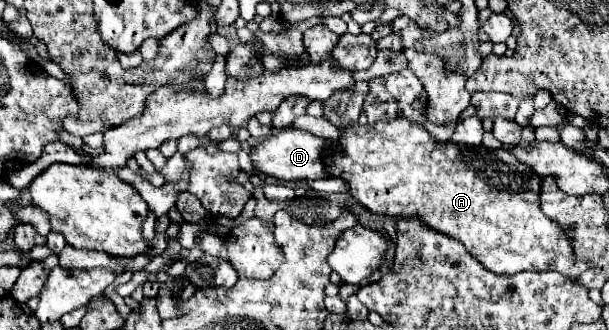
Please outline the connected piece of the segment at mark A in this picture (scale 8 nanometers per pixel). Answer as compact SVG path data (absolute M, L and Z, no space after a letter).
M396 119L396 121L390 121L390 123L378 123L376 127L372 125L352 125L350 129L344 129L342 131L342 137L338 139L340 145L344 145L344 153L326 153L326 163L328 163L328 169L330 174L334 177L341 177L348 181L350 185L350 193L352 197L362 205L366 207L368 211L376 213L376 215L390 215L390 217L422 217L422 221L426 221L426 225L430 225L432 229L438 229L458 241L464 243L464 247L468 249L468 253L472 253L474 257L478 257L478 261L482 261L482 265L486 265L486 269L490 269L492 273L496 275L514 275L514 273L520 273L520 271L558 271L566 277L578 277L582 271L590 269L588 263L582 263L578 259L574 259L574 249L572 249L572 241L566 233L566 229L562 229L554 219L546 217L540 209L540 179L538 175L522 161L518 161L508 149L500 147L500 149L492 149L492 147L486 147L484 143L478 145L478 147L466 147L458 145L456 149L456 157L452 155L452 147L456 147L452 141L446 141L446 143L438 143L422 125L418 123L412 123L412 121L406 121L406 119Z

